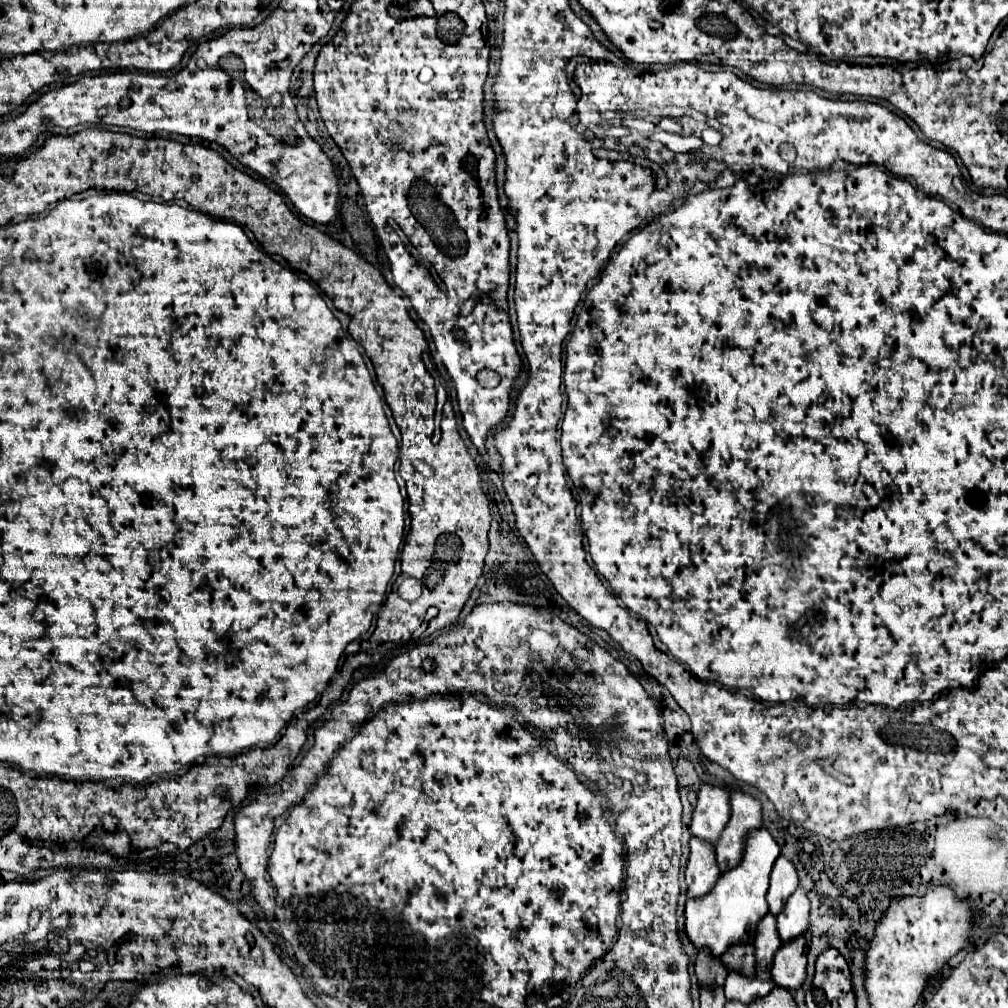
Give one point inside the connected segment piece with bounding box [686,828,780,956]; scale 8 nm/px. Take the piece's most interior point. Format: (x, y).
(727, 916)

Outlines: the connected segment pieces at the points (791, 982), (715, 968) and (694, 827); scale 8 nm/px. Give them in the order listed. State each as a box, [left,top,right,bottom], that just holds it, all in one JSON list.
[[772,932,810,992],[694,952,728,988],[690,784,730,846]]

